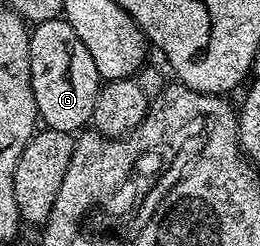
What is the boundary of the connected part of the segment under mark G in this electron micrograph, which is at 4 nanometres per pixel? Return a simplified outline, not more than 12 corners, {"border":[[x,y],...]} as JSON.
{"border":[[62,17],[30,31],[33,100],[44,127],[90,123],[101,79]]}

